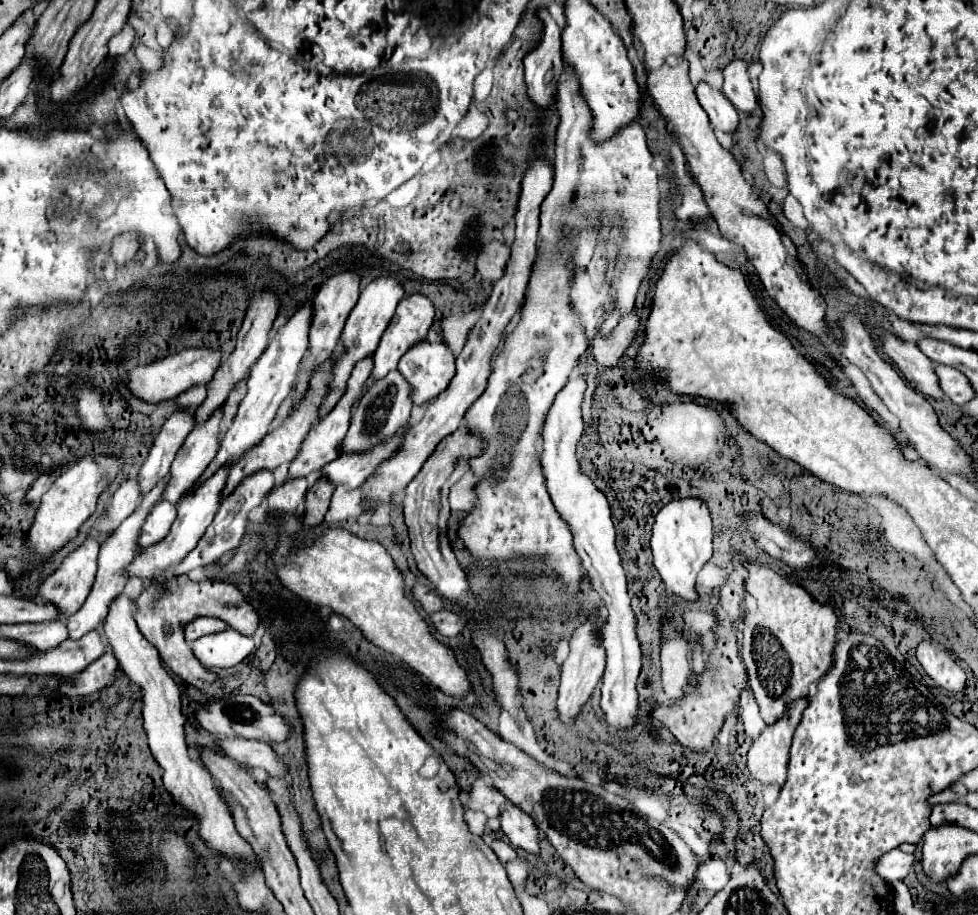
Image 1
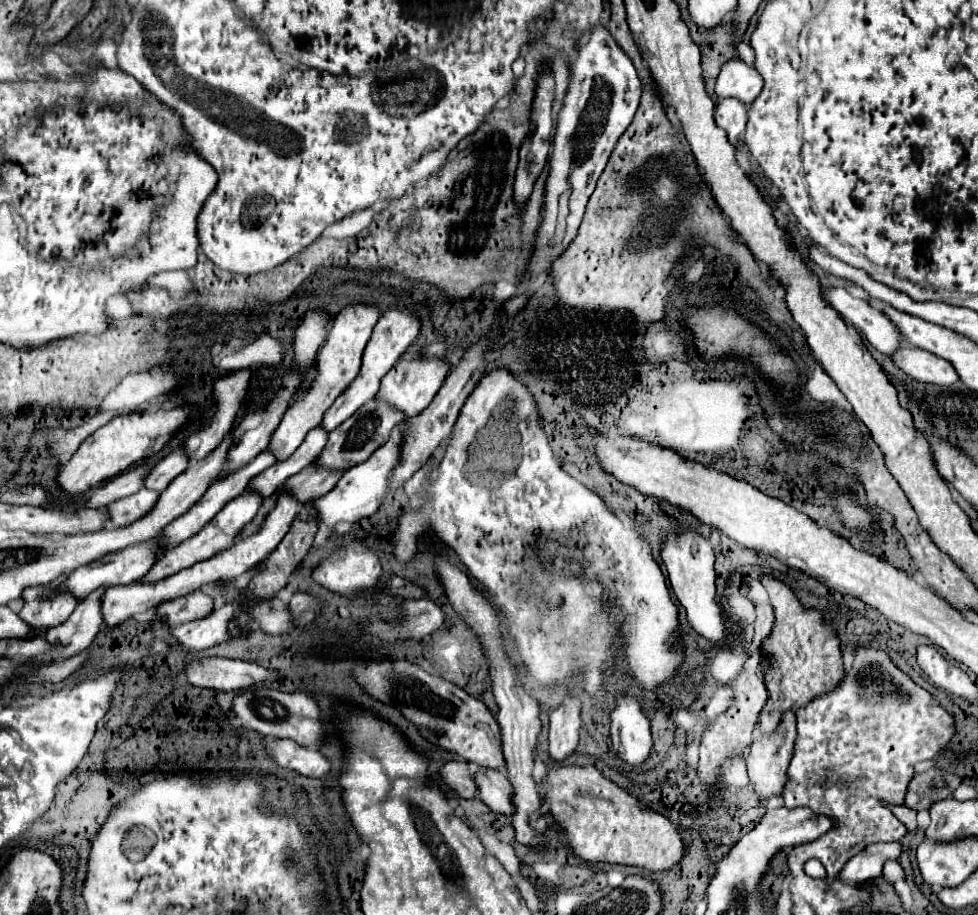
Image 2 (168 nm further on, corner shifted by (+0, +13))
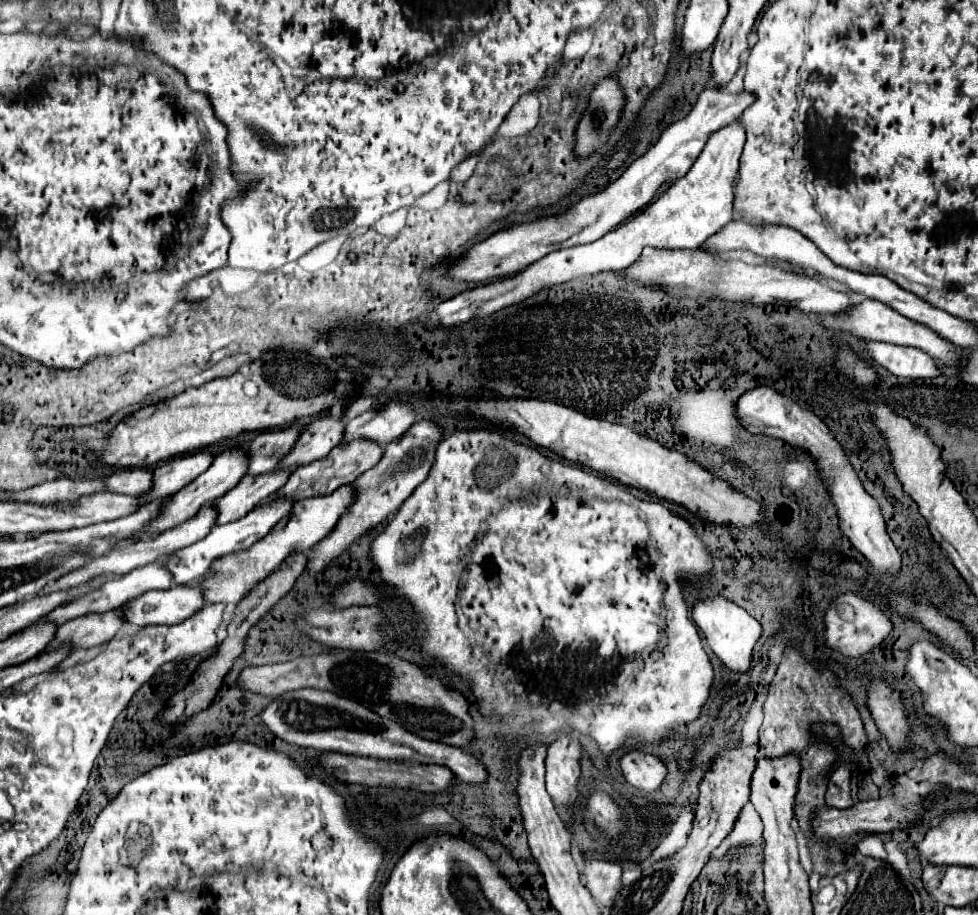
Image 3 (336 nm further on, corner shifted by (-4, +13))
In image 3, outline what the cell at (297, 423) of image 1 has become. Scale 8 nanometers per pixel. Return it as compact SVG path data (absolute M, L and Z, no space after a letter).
M203 505L189 521L173 527L173 529L167 529L165 533L159 533L159 537L147 537L143 541L129 541L125 545L119 545L119 549L113 549L107 557L99 557L95 561L89 561L87 565L63 575L59 581L47 585L43 591L39 591L39 595L47 595L47 593L53 593L53 591L67 591L67 589L75 589L79 585L85 585L85 583L91 583L95 579L101 579L101 577L107 577L107 575L127 575L129 571L137 569L137 567L143 567L143 565L149 565L157 559L165 559L171 557L171 553L177 553L179 549L187 547L187 545L193 545L195 541L207 537L207 533L215 527L217 523L217 507L215 505Z

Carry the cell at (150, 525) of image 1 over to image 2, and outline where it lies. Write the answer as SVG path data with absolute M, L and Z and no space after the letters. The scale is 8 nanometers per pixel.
M141 489L139 493L131 495L131 497L123 497L119 501L113 501L111 505L107 505L107 515L109 521L117 527L121 525L129 525L131 521L137 521L139 517L143 517L159 499L159 493L149 491L149 489Z

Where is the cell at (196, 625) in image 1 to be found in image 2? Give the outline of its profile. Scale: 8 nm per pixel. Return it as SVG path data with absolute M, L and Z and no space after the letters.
M193 591L187 597L177 597L175 601L163 601L163 605L157 605L155 619L169 627L175 627L183 621L203 619L211 611L213 601L203 591Z

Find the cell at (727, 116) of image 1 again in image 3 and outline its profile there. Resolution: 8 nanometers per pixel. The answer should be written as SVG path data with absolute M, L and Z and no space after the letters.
M737 121L719 131L715 131L693 167L685 177L671 183L671 187L655 201L645 205L641 211L633 215L625 225L609 231L605 237L587 243L575 245L569 249L561 249L549 253L537 263L529 265L515 277L495 281L485 287L477 287L473 291L465 291L449 301L437 305L437 315L441 325L453 325L469 321L471 317L491 315L511 303L525 299L527 295L535 295L541 289L551 285L559 285L571 279L587 277L597 271L621 271L635 261L641 259L645 247L653 249L699 249L707 237L715 235L727 221L733 219L733 177L739 169L739 157L745 145L745 127Z

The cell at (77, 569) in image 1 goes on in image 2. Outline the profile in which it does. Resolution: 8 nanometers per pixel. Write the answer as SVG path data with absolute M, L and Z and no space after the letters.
M61 575L55 583L47 585L47 587L29 587L23 591L23 609L19 613L19 617L23 617L23 621L27 621L27 625L31 625L31 637L27 639L35 639L39 635L45 633L45 629L51 629L55 625L61 625L63 621L67 621L67 617L73 613L77 599L67 595L67 593L55 593L55 597L47 597L47 591L51 593L51 587L61 585L67 579L67 575Z

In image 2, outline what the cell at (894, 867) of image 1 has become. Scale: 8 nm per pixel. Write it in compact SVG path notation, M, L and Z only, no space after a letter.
M873 843L855 857L851 857L839 873L839 881L849 883L865 883L873 877L881 875L883 863L887 859L897 859L901 855L899 843Z

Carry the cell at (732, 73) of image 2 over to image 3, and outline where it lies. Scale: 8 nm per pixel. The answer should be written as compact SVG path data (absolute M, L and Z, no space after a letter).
M709 85L699 95L691 113L685 119L675 121L669 129L665 129L663 135L659 137L659 141L643 157L635 159L617 181L607 185L597 195L581 199L577 205L571 207L569 213L565 213L561 217L547 217L547 219L539 219L539 221L525 223L525 225L513 225L509 229L503 229L503 231L491 235L487 241L473 245L453 265L451 275L461 281L485 281L491 277L519 273L525 267L529 267L531 263L549 255L551 251L559 251L559 249L573 247L579 243L597 241L599 237L603 237L605 233L615 229L619 223L623 223L627 217L631 217L635 211L649 205L651 199L655 197L657 189L665 181L675 181L675 179L683 177L691 169L691 165L695 163L699 153L703 151L709 135L713 131L721 129L723 125L737 121L739 115L743 113L743 109L747 109L747 105L751 105L753 101L755 101L755 93L747 93L747 91L727 93L723 87Z

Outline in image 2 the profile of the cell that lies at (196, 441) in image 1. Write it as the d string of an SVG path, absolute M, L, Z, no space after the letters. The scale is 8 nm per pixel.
M177 447L171 455L167 455L157 465L153 465L153 469L147 473L143 485L147 489L153 489L153 491L159 491L161 493L183 469L187 469L189 461L183 455L185 455L183 453L183 447Z

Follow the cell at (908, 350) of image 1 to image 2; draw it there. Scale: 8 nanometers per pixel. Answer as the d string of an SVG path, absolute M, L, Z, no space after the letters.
M821 287L821 295L827 305L831 305L847 323L859 329L877 351L889 355L899 349L901 335L897 327L887 321L879 309L873 309L865 299L849 295L843 287Z

